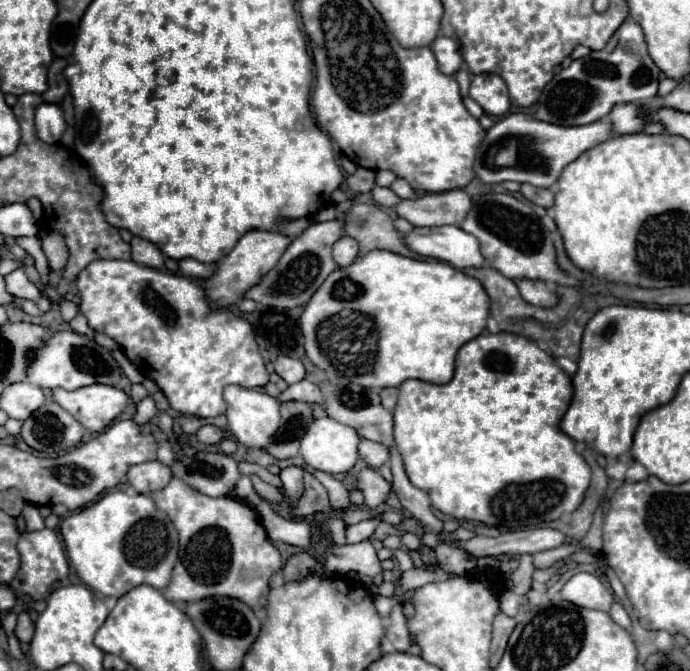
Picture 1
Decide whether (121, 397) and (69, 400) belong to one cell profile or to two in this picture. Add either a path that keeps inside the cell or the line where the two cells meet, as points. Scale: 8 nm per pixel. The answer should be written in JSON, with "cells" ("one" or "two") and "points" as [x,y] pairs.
{"cells":"one","points":[[99,394],[85,403]]}

